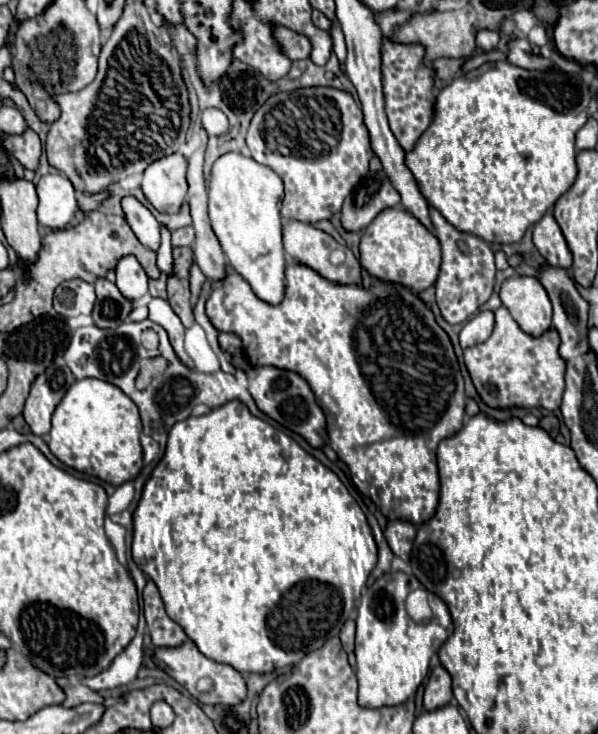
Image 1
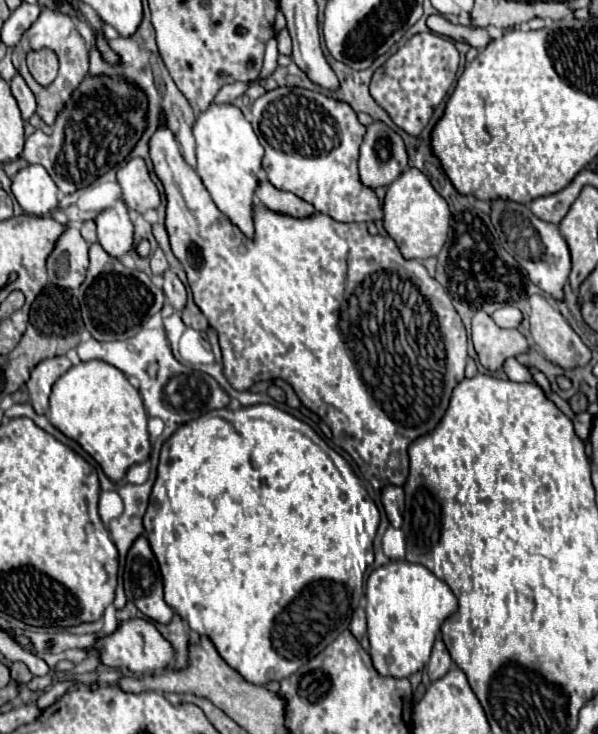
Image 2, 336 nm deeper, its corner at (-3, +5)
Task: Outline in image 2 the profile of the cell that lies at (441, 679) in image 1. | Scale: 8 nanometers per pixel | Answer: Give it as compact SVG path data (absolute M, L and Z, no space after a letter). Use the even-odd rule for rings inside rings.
M442 637L436 639L434 643L434 649L432 649L432 657L430 657L430 663L428 663L428 675L432 681L436 679L442 679L452 667L452 659L450 659L450 653L442 641Z

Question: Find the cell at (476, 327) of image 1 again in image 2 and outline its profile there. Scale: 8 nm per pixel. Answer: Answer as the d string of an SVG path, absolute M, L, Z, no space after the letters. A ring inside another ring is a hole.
M502 307L492 313L492 319L500 327L518 327L522 321L522 313L516 307Z

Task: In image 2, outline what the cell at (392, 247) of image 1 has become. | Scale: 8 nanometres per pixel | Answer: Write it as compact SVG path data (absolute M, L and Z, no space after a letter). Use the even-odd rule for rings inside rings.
M406 169L386 189L382 211L384 229L396 241L404 259L428 259L438 255L450 227L450 209L446 201L434 191L424 173L420 173L418 169Z

